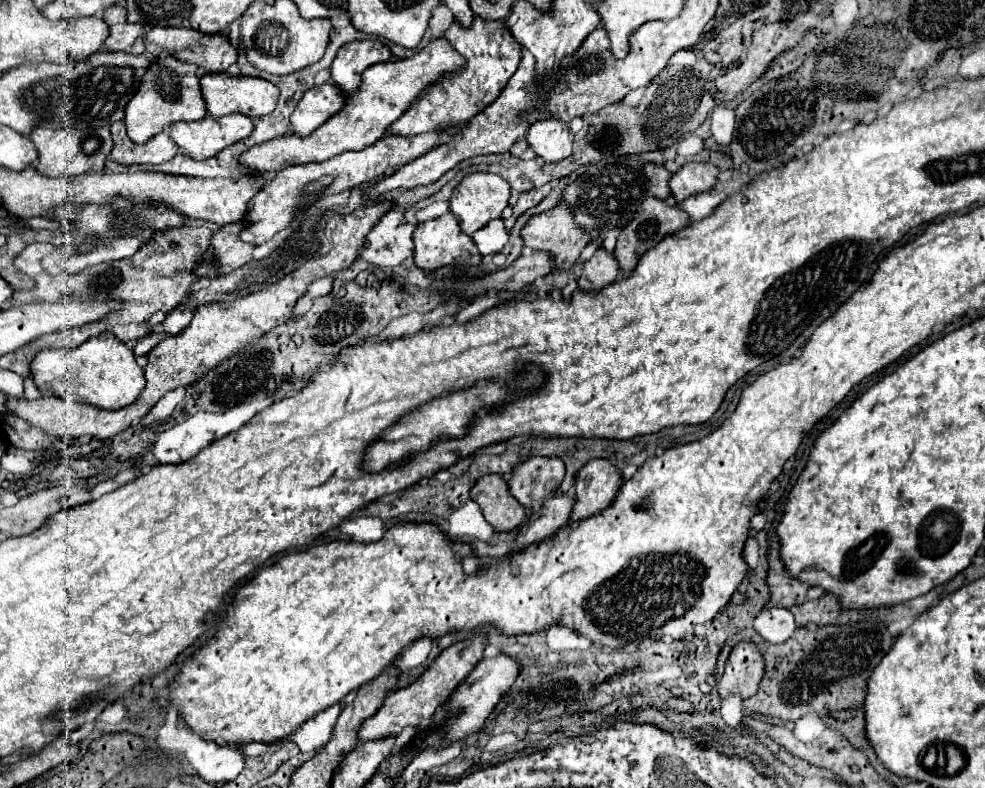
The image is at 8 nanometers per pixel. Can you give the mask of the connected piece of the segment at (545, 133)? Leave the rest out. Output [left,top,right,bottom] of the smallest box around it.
[527,118,573,162]

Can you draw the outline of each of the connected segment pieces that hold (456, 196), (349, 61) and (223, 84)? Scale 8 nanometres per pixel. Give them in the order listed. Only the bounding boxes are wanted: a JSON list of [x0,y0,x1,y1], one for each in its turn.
[[451,172,511,236],[331,40,391,92],[201,72,279,118]]

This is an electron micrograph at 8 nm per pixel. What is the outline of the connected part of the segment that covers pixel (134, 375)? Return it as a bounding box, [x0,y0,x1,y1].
[31,332,145,410]

